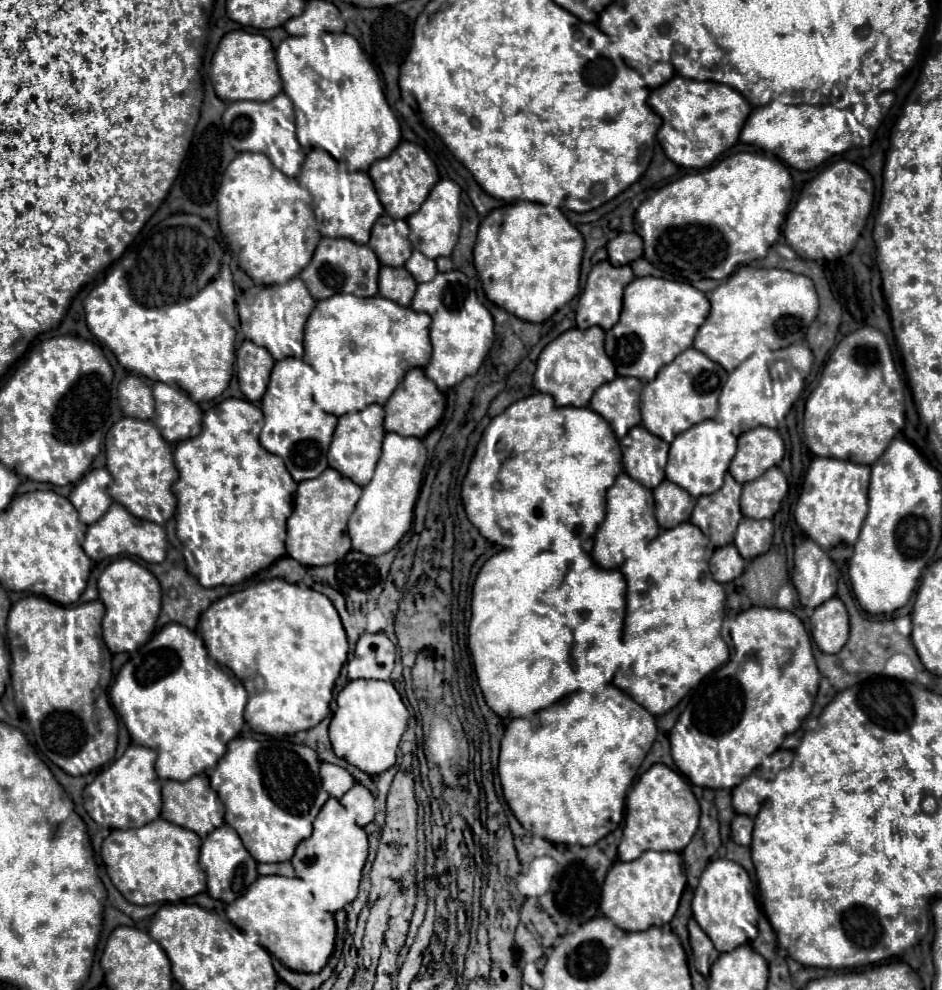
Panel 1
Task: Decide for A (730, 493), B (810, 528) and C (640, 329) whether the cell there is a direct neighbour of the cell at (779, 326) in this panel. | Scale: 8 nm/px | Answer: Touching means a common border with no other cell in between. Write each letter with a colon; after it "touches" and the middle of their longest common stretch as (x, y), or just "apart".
A: apart
B: apart
C: touches (705, 320)

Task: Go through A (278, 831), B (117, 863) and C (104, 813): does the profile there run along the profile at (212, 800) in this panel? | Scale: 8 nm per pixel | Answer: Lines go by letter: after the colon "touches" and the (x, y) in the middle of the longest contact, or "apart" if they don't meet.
A: touches (218, 797)
B: touches (181, 826)
C: touches (161, 798)

